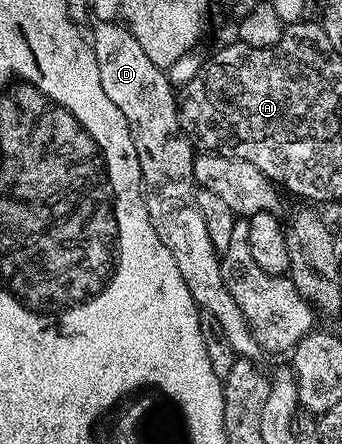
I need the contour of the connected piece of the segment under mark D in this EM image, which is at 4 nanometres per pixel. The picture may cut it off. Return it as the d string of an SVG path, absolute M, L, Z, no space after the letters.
M117 22L98 23L96 31L90 34L90 41L98 60L102 88L118 107L118 112L126 116L138 152L140 181L146 195L144 207L150 216L150 224L154 224L154 232L158 232L162 244L170 248L170 256L174 256L174 264L178 264L178 272L182 272L182 280L186 280L186 288L190 288L190 296L194 296L196 305L203 313L218 319L222 332L226 332L226 340L230 340L230 348L234 348L237 356L259 363L262 351L258 340L254 340L250 324L246 316L242 316L242 308L234 304L234 296L230 296L222 280L221 255L214 244L210 244L206 220L202 220L202 212L198 212L198 187L192 171L194 142L180 128L176 111L177 91L174 86L172 90L171 80L160 71L163 70L161 63L150 60L127 25Z

